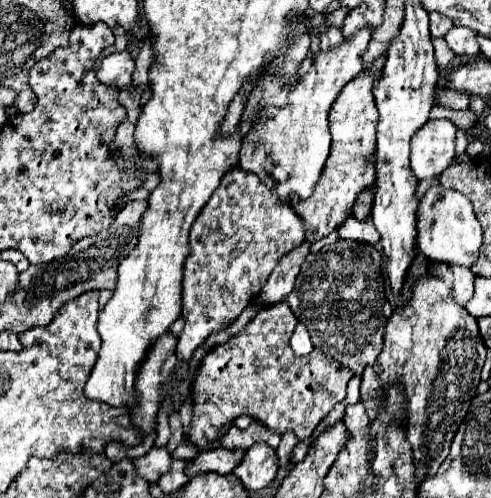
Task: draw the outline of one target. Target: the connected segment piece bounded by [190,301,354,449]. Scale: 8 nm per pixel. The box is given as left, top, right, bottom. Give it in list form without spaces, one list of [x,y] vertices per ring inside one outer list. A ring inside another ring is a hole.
[[[280,301],[272,307],[262,309],[246,327],[242,333],[234,335],[222,345],[216,345],[206,353],[206,357],[200,361],[198,373],[192,383],[192,425],[190,425],[190,441],[196,447],[204,447],[220,437],[220,429],[228,423],[232,423],[240,415],[248,415],[260,423],[264,423],[268,429],[276,433],[294,431],[300,441],[306,441],[316,425],[334,409],[336,403],[344,401],[346,397],[346,385],[354,377],[354,373],[340,365],[336,359],[326,357],[322,351],[314,349],[312,353],[298,357],[290,349],[290,337],[298,325],[298,319],[290,311],[286,301]]]

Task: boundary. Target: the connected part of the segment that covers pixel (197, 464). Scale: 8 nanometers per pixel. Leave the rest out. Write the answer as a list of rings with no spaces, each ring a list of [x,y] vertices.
[[[214,449],[214,451],[202,451],[196,459],[190,461],[188,465],[188,475],[194,477],[198,473],[208,473],[208,471],[214,471],[214,473],[232,473],[240,461],[244,459],[246,451],[244,449]]]

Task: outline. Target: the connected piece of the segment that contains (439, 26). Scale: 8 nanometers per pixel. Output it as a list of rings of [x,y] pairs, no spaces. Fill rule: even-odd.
[[[430,13],[430,33],[432,37],[444,37],[446,31],[454,27],[452,19],[446,19],[442,13]]]

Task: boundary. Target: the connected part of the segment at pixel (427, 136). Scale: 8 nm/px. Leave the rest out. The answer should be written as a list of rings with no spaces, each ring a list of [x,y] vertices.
[[[448,119],[428,121],[412,139],[412,171],[418,179],[438,177],[448,165],[452,165],[456,153],[450,149],[450,139],[454,139],[456,127]]]

